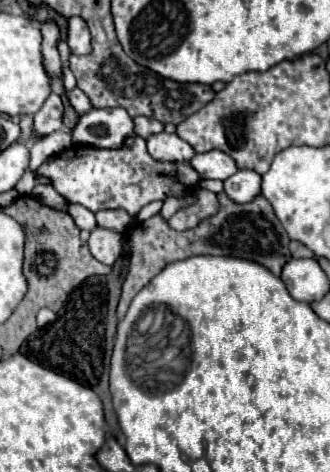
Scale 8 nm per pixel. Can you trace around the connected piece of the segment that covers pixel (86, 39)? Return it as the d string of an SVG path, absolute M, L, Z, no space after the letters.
M78 16L68 20L68 46L70 46L70 54L88 54L88 52L92 52L90 32L86 28L86 22Z

